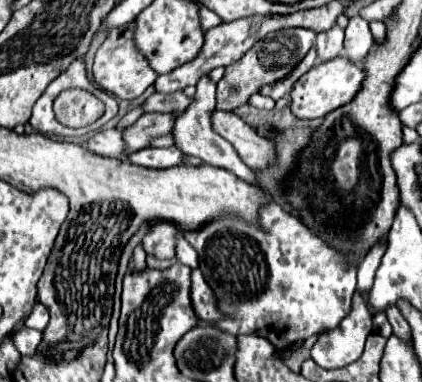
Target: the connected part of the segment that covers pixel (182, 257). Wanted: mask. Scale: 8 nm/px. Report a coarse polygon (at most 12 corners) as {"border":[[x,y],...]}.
{"border":[[177,234],[175,258],[181,264],[197,268],[197,252]]}

